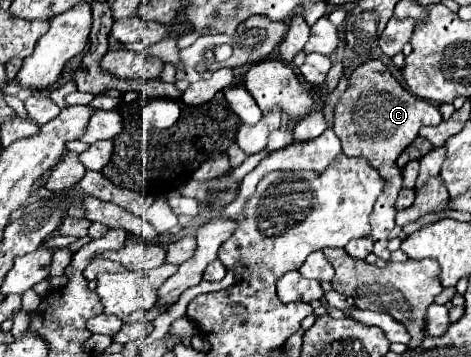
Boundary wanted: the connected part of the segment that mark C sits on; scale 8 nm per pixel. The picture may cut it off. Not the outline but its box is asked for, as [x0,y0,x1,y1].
[333,60,443,260]

